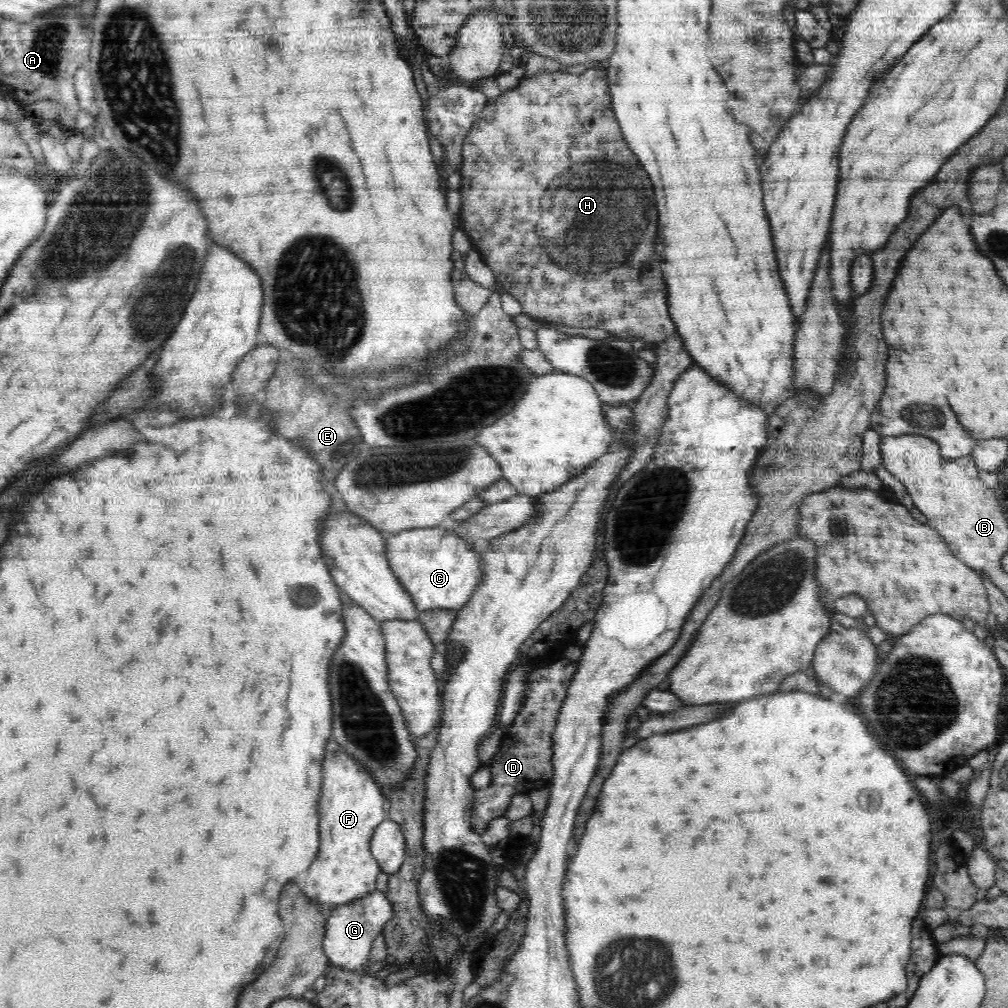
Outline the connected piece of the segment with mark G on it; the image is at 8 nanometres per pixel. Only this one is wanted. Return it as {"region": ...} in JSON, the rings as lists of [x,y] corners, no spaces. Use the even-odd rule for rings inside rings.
{"region":[[[376,888],[372,894],[352,900],[348,904],[334,906],[325,922],[325,937],[322,949],[328,957],[329,965],[346,971],[358,971],[369,964],[368,957],[375,938],[384,931],[384,924],[393,916],[393,908],[386,893]]]}

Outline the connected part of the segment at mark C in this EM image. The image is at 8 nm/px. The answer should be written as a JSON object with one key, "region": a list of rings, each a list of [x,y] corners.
{"region":[[[440,526],[413,528],[385,540],[386,558],[400,585],[412,595],[420,612],[430,609],[459,611],[482,583],[482,559],[475,548],[452,530]]]}

